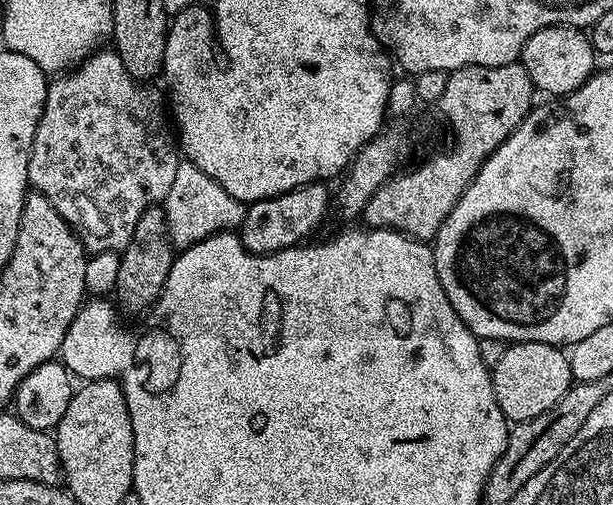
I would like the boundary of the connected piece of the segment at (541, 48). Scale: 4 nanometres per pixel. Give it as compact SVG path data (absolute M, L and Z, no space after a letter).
M553 25L536 31L524 43L520 54L520 64L528 71L530 81L539 94L550 93L555 98L564 97L576 91L582 84L594 76L596 54L594 44L581 28L572 25Z

